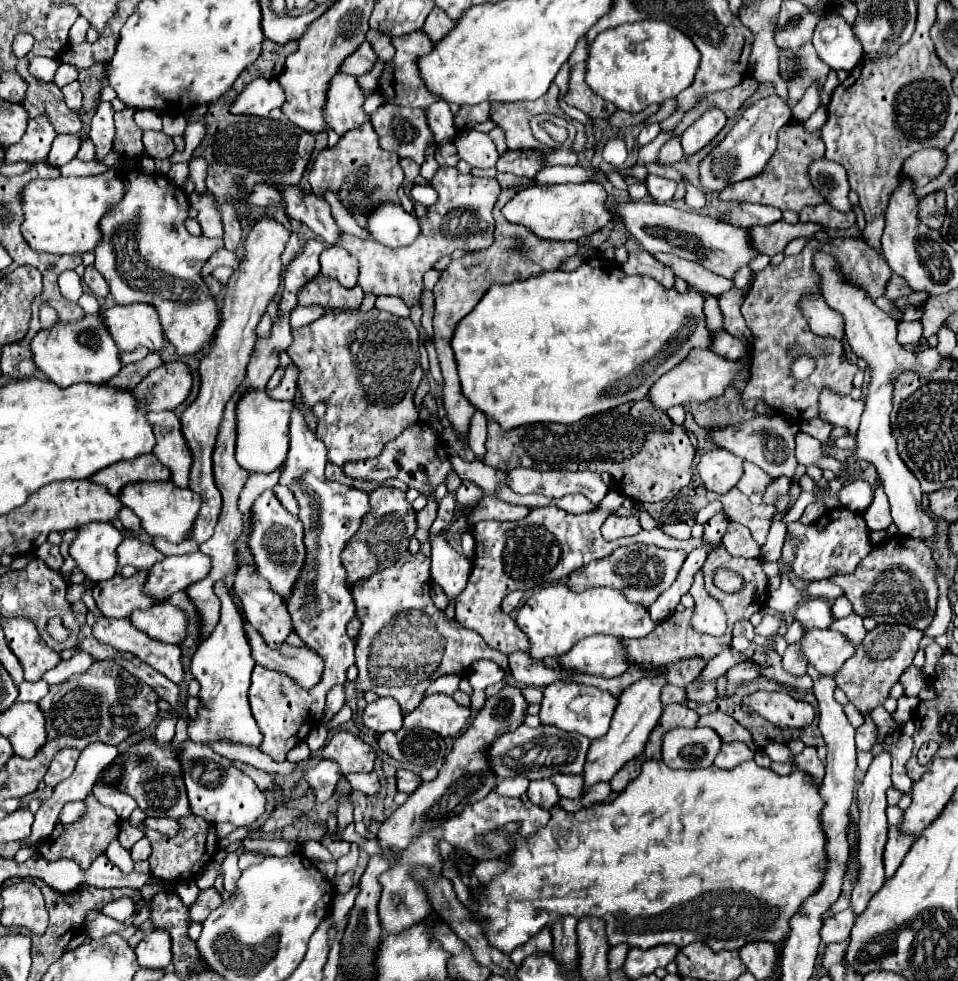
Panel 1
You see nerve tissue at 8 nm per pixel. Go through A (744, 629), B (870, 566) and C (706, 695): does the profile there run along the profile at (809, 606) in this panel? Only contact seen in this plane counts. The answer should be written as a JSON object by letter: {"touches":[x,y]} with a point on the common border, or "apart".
{"A":"apart","B":"apart","C":"apart"}

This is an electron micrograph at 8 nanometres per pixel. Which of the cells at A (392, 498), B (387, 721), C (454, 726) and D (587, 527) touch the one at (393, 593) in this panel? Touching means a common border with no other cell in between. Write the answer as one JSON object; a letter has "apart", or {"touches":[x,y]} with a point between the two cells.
{"A":{"touches":[381,569]},"B":{"touches":[398,703]},"C":{"touches":[416,707]},"D":{"touches":[481,637]}}

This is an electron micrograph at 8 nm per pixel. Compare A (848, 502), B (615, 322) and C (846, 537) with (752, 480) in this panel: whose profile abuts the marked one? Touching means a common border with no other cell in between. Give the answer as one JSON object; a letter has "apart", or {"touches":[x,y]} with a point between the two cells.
{"A":"apart","B":"apart","C":"apart"}

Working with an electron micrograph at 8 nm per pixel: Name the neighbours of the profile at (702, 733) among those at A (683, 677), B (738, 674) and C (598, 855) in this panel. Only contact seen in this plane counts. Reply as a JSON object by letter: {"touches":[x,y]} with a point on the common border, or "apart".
{"A":"apart","B":"apart","C":{"touches":[683,768]}}

